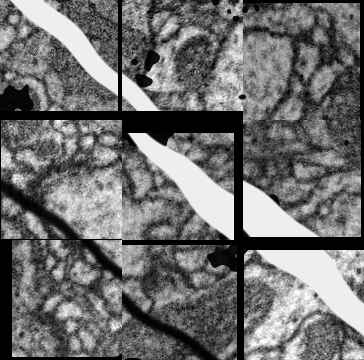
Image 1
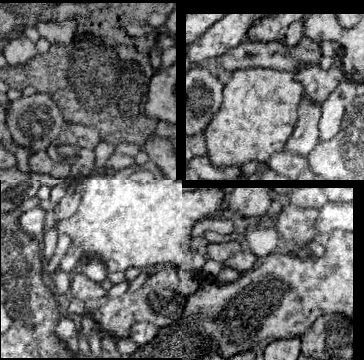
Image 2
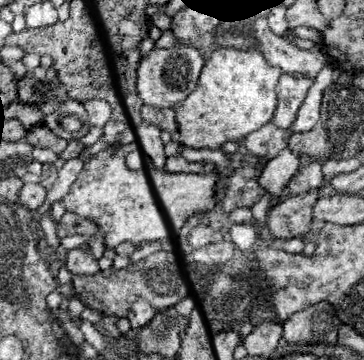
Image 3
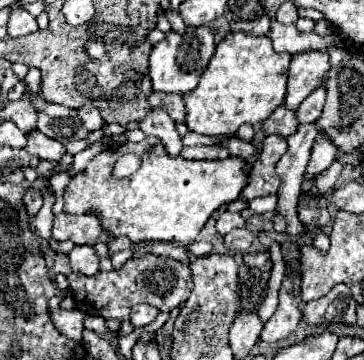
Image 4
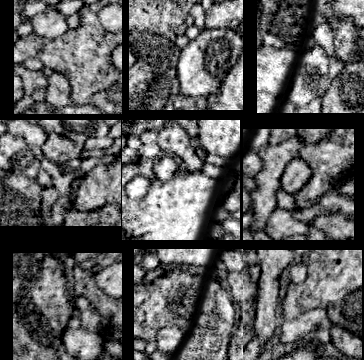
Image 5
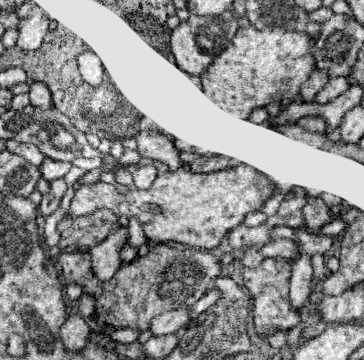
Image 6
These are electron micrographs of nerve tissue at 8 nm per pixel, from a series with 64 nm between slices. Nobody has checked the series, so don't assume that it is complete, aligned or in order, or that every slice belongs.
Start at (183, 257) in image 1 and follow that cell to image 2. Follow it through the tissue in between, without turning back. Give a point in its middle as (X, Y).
(221, 253)

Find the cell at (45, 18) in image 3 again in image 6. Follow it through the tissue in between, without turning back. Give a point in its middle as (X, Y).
(32, 30)

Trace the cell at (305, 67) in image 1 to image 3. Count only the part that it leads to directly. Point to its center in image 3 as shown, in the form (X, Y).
(281, 52)

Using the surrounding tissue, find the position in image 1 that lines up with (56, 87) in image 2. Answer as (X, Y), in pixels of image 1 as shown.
(38, 70)

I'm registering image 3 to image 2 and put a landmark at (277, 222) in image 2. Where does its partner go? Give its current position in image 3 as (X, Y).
(261, 212)

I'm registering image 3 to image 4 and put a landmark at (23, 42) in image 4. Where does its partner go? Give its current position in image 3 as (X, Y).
(44, 31)

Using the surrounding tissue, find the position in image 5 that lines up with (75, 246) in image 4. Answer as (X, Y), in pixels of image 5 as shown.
(98, 272)

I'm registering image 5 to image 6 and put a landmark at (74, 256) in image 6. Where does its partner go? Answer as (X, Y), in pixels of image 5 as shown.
(89, 268)

